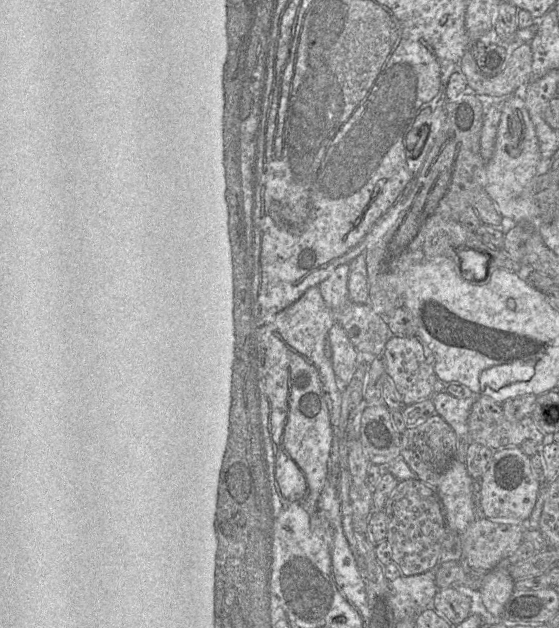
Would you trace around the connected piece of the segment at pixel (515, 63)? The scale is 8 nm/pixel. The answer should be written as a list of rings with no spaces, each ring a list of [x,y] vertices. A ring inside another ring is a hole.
[[[530,43],[514,50],[504,70],[493,77],[484,76],[477,65],[472,64],[471,53],[466,50],[461,60],[468,89],[477,96],[509,97],[523,90],[532,80],[532,51]]]

